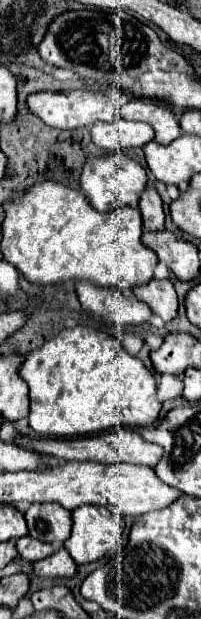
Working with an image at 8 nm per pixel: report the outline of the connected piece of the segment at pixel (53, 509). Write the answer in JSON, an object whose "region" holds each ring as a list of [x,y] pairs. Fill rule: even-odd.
{"region":[[[35,503],[25,513],[29,535],[39,541],[63,543],[71,533],[71,513],[57,503]]]}

